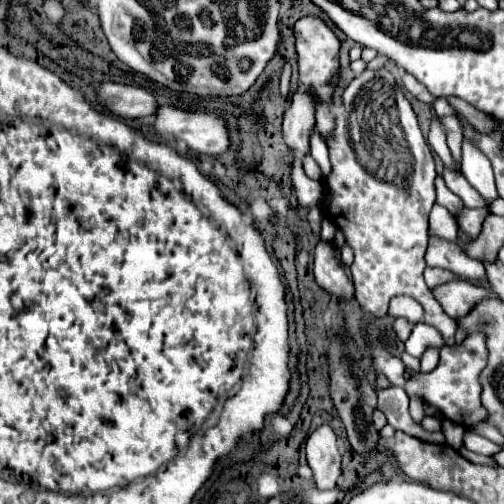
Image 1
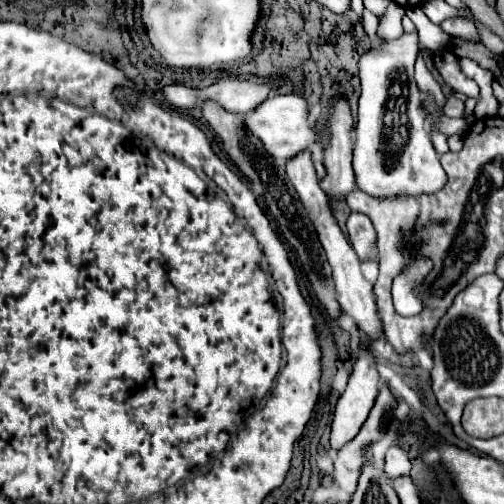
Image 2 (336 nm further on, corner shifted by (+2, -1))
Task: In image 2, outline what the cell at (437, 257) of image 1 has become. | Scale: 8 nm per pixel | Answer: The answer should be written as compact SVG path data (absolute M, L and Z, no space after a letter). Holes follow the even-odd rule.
M404 33L397 39L379 39L379 45L369 49L359 59L359 77L361 77L361 97L359 113L355 127L353 143L353 169L357 187L373 197L391 197L391 195L419 195L439 191L447 177L439 163L439 155L431 143L431 135L425 129L425 119L421 113L421 93L413 79L413 65L419 53L417 33Z

